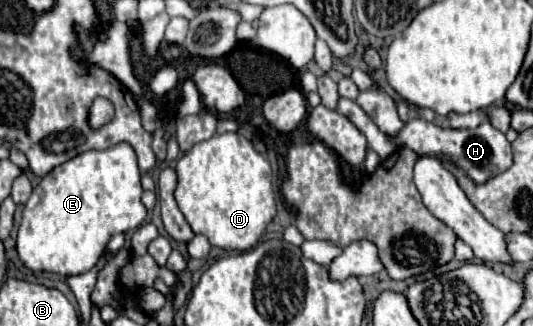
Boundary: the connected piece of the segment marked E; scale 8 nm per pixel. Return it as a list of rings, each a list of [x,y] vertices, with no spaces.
[[[122,142],[108,150],[88,150],[84,154],[78,154],[72,160],[50,170],[28,198],[16,238],[18,256],[30,270],[36,272],[56,272],[64,276],[84,274],[96,266],[110,236],[136,230],[144,222],[146,208],[140,198],[140,170],[132,146]]]

